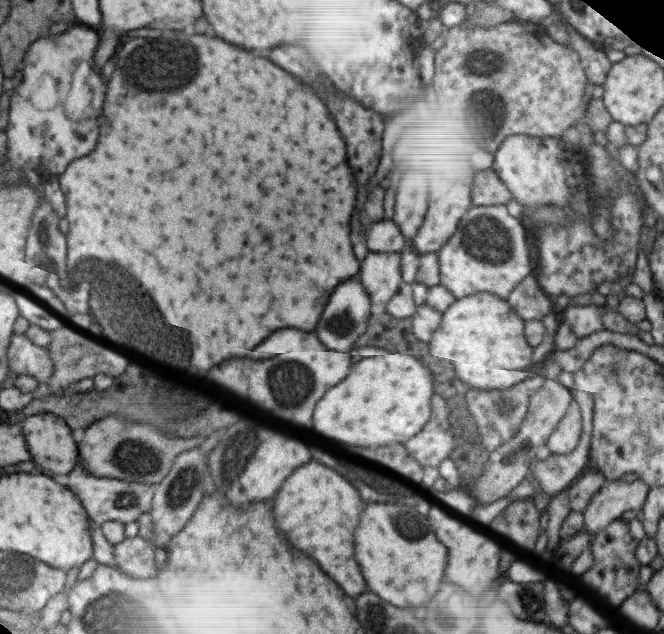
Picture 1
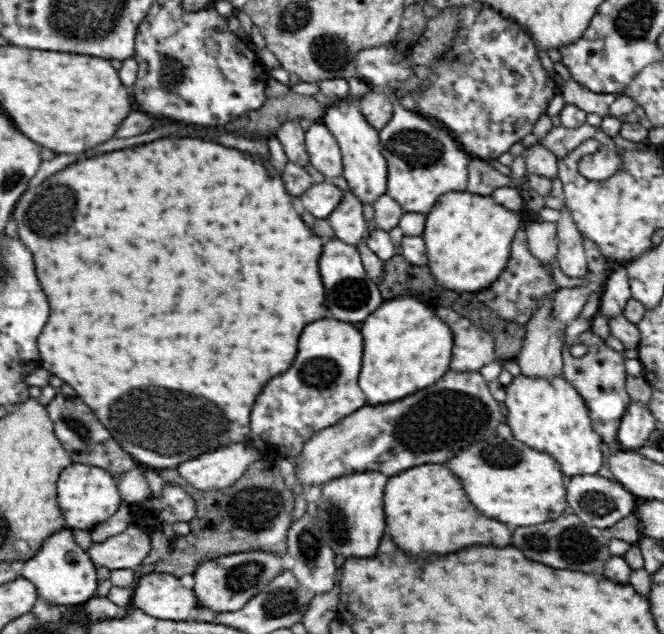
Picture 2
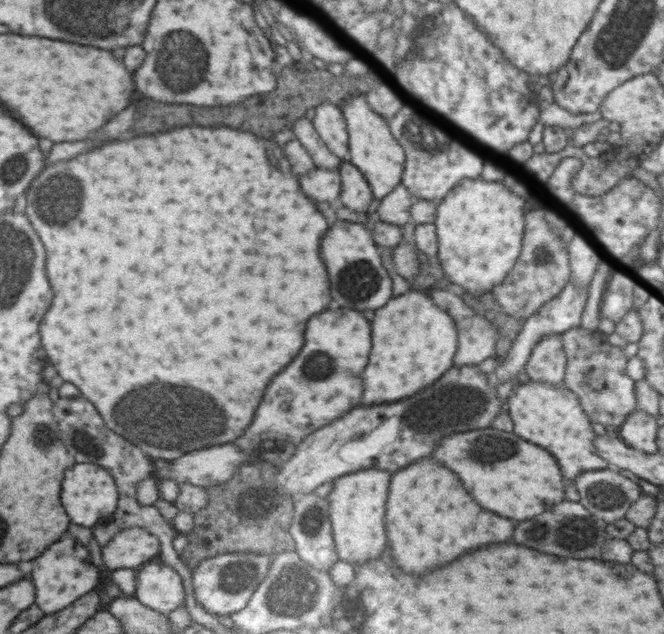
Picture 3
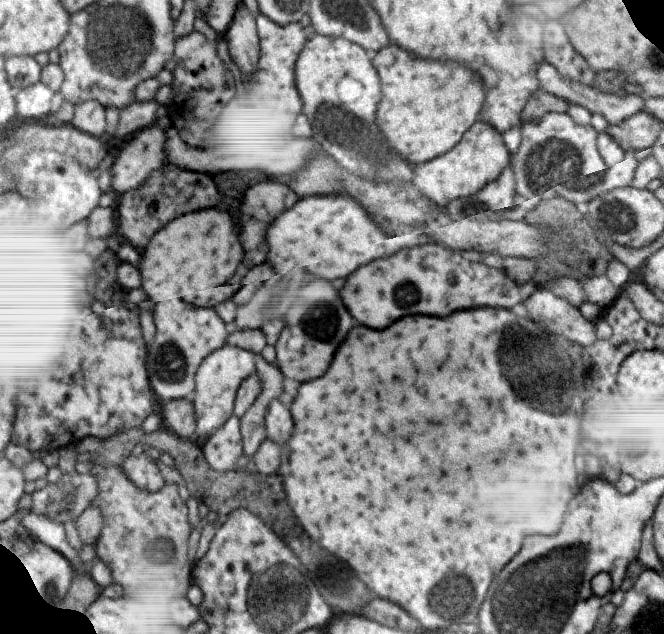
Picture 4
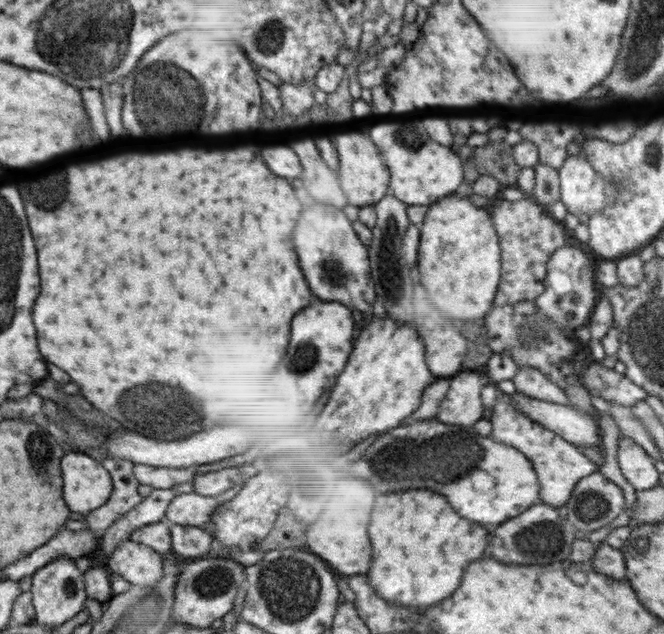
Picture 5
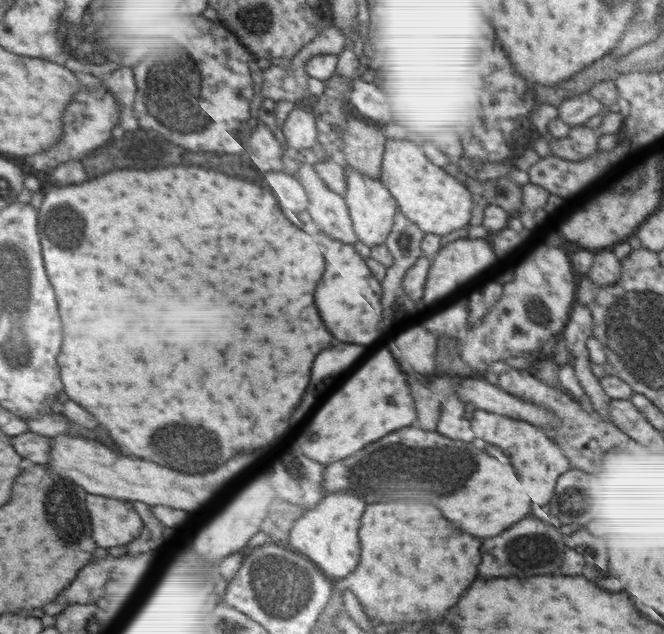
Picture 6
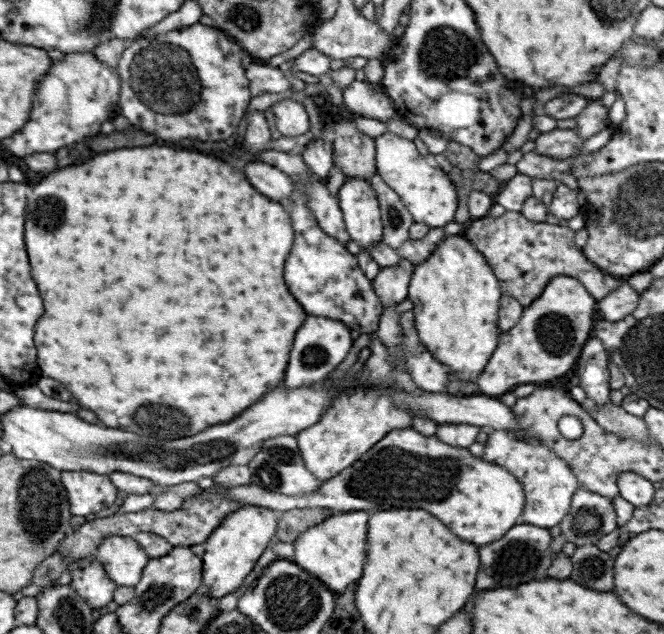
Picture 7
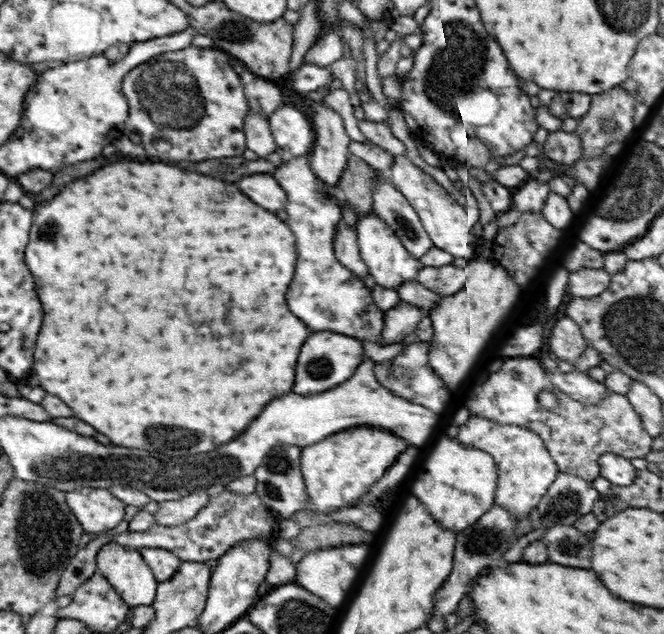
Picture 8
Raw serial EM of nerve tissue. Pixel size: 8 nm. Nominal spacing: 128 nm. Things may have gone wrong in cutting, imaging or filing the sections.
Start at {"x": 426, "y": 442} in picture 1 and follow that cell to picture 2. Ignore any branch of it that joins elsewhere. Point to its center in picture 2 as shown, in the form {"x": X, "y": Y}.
{"x": 473, "y": 348}

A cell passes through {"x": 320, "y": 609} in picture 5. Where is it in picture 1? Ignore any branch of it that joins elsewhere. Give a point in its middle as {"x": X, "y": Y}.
{"x": 112, "y": 499}

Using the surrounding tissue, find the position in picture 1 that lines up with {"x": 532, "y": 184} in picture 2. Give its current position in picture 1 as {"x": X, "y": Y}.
{"x": 556, "y": 340}

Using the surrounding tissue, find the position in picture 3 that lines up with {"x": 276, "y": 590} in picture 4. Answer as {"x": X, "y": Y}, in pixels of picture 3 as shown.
{"x": 185, "y": 65}

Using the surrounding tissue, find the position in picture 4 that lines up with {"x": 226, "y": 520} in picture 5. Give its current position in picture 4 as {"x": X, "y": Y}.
{"x": 573, "y": 252}

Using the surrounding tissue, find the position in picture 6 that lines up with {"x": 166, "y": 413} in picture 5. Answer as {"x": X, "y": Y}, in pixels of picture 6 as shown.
{"x": 192, "y": 450}

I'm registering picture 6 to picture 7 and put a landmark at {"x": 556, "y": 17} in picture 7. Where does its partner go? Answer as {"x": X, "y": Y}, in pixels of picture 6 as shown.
{"x": 557, "y": 19}

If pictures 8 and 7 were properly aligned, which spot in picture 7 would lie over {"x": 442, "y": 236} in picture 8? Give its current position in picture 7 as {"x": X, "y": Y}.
{"x": 418, "y": 208}

